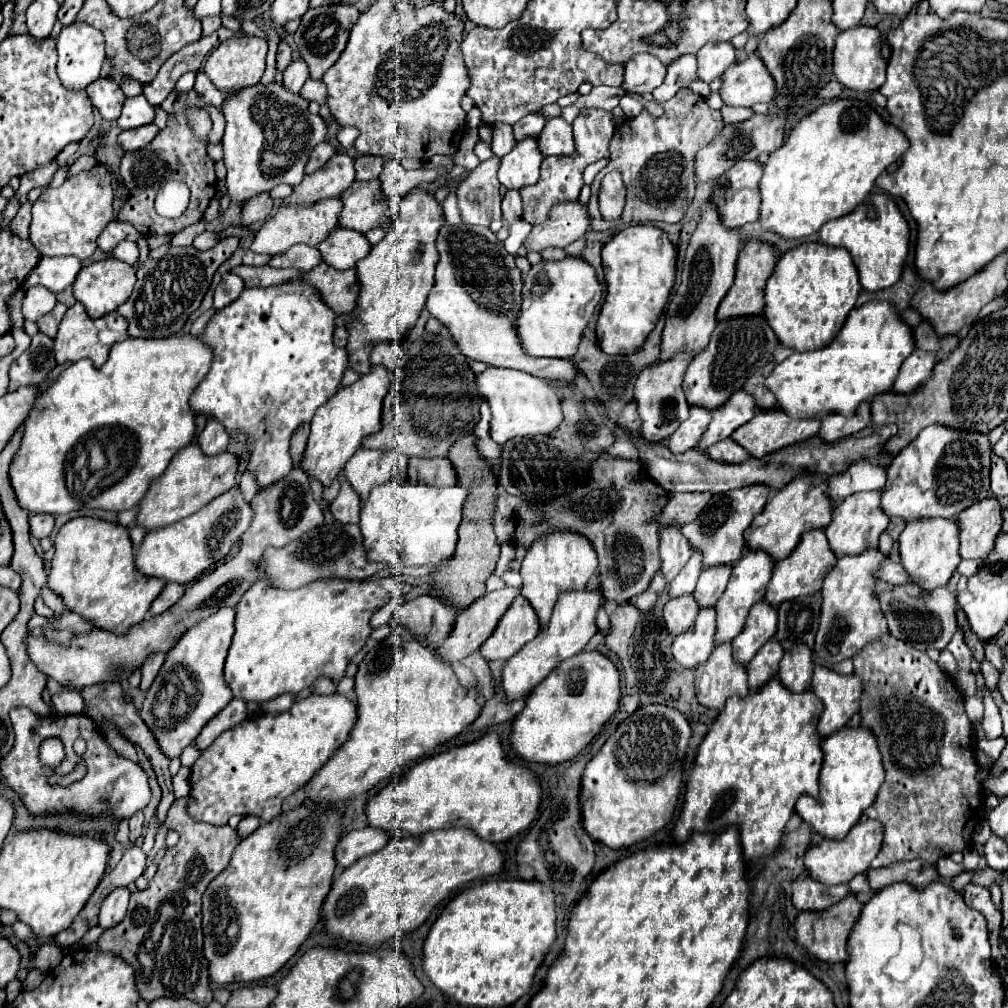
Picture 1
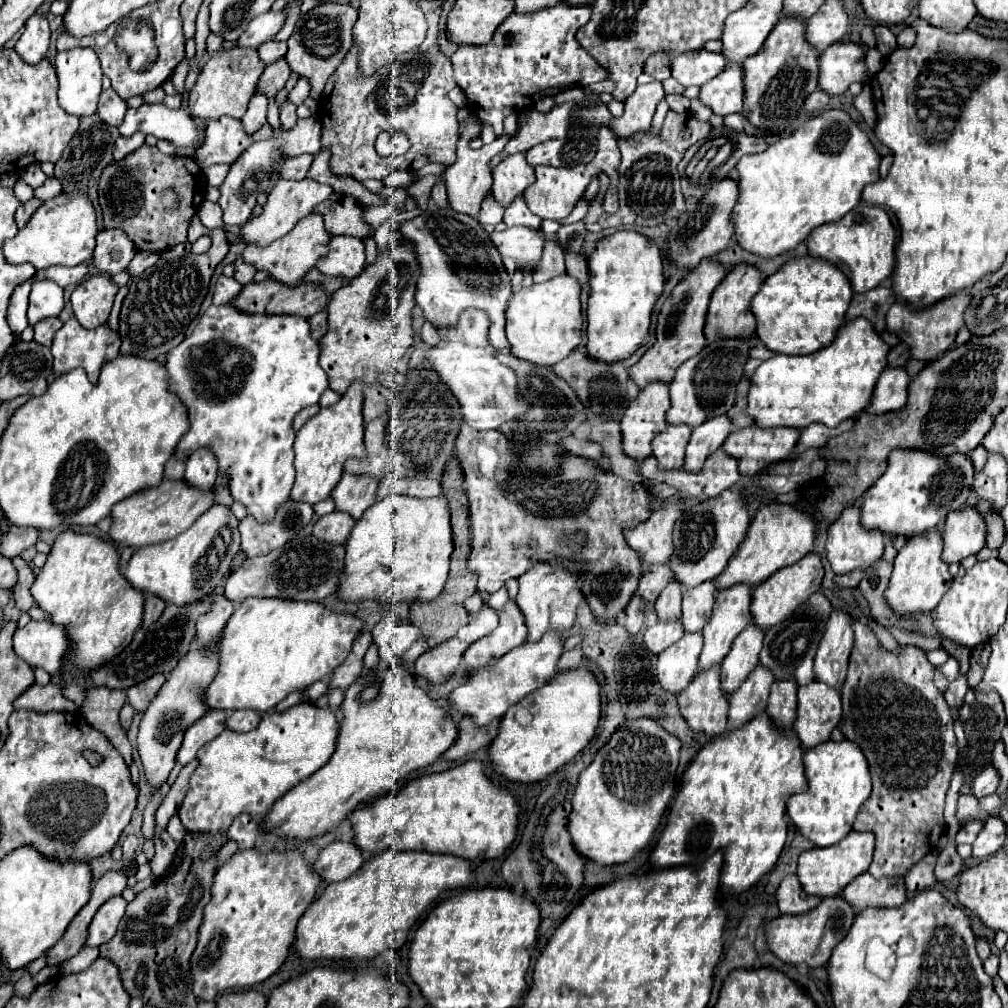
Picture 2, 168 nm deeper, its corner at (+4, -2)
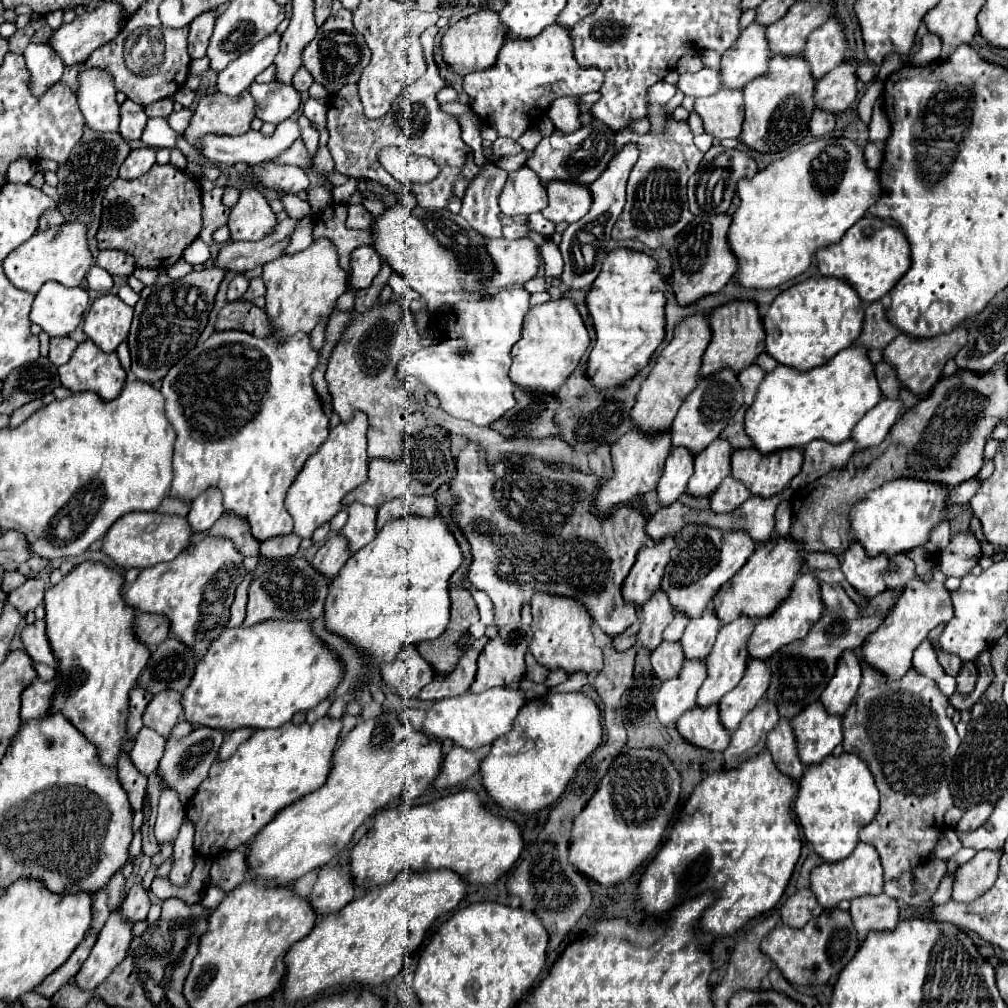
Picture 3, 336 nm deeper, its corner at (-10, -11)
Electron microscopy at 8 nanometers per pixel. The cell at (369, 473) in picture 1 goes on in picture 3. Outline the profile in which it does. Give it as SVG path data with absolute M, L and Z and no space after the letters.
M351 503L347 507L349 511L349 519L345 523L345 527L341 529L341 533L349 539L351 545L351 553L359 551L361 547L365 547L367 543L373 541L373 537L377 535L377 509L375 507L365 507L361 503Z

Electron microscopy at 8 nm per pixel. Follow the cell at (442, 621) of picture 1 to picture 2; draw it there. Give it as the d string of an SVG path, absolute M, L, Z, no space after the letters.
M385 616L373 628L371 636L381 660L387 660L387 656L391 656L401 664L411 666L425 652L425 642L417 638L417 630L409 626L409 620L401 622L393 616Z

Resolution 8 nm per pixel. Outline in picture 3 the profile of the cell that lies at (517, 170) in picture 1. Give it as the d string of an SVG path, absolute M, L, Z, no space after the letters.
M529 167L509 173L501 191L499 207L503 215L531 215L547 207L547 189Z

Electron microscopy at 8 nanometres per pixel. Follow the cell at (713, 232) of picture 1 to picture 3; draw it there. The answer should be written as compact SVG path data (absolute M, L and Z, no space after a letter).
M699 311L691 317L685 317L677 327L673 341L661 351L657 357L655 367L647 375L647 379L641 383L641 391L637 395L635 407L631 409L631 419L637 423L637 427L645 433L659 433L671 427L683 399L687 393L697 385L699 379L699 369L701 369L701 359L711 343L711 327L709 327L709 317Z

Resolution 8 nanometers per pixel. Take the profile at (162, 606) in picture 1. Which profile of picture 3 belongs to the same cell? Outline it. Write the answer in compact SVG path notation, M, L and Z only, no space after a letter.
M135 615L135 633L147 647L157 647L167 639L167 619L163 615Z

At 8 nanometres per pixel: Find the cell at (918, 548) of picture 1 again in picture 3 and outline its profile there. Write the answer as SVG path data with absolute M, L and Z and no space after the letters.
M937 565L931 569L929 579L915 577L907 583L907 589L899 595L895 607L885 617L883 625L869 635L869 639L863 643L863 657L869 665L879 669L887 679L901 679L909 667L915 647L927 637L927 633L939 625L945 625L953 619L953 607L951 607L951 593L945 587L945 575L937 569Z

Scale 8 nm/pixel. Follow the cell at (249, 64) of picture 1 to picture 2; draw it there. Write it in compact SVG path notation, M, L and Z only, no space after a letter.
M223 50L217 54L217 58L209 58L203 66L199 80L189 92L189 112L195 118L203 120L215 120L221 116L241 118L247 110L249 98L255 94L257 78L261 76L261 70L265 66L261 64L255 50Z

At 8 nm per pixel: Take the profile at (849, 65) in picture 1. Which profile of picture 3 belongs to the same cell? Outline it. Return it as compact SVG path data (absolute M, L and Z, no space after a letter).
M847 59L819 79L815 89L815 103L819 109L843 113L857 99L857 63Z

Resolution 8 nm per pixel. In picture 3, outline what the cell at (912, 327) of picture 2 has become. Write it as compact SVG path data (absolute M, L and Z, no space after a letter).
M957 325L949 335L945 337L909 337L905 333L897 335L889 347L885 349L885 361L897 367L897 375L899 381L909 387L913 393L925 395L931 391L931 387L939 381L941 371L945 367L945 363L955 357L959 353L959 349L963 349L963 343L967 341L967 329L965 325Z

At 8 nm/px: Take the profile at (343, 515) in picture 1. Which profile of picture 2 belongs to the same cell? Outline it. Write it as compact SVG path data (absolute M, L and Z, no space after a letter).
M333 512L327 516L321 516L315 526L313 526L313 536L319 542L329 542L329 544L343 544L353 530L355 520L349 518L343 512Z

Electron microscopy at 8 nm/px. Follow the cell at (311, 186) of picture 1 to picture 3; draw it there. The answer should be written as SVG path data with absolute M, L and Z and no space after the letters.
M287 217L285 221L275 225L273 233L267 233L259 241L231 241L223 245L217 257L217 265L229 271L247 271L267 261L279 259L291 243L293 231L299 227L299 219Z

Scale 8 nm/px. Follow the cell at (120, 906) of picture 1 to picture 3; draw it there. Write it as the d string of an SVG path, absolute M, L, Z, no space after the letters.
M119 907L111 911L105 927L99 933L87 961L77 973L77 985L81 989L95 989L107 979L107 975L117 967L119 959L125 959L127 947L133 939L133 923L127 923L119 915Z

